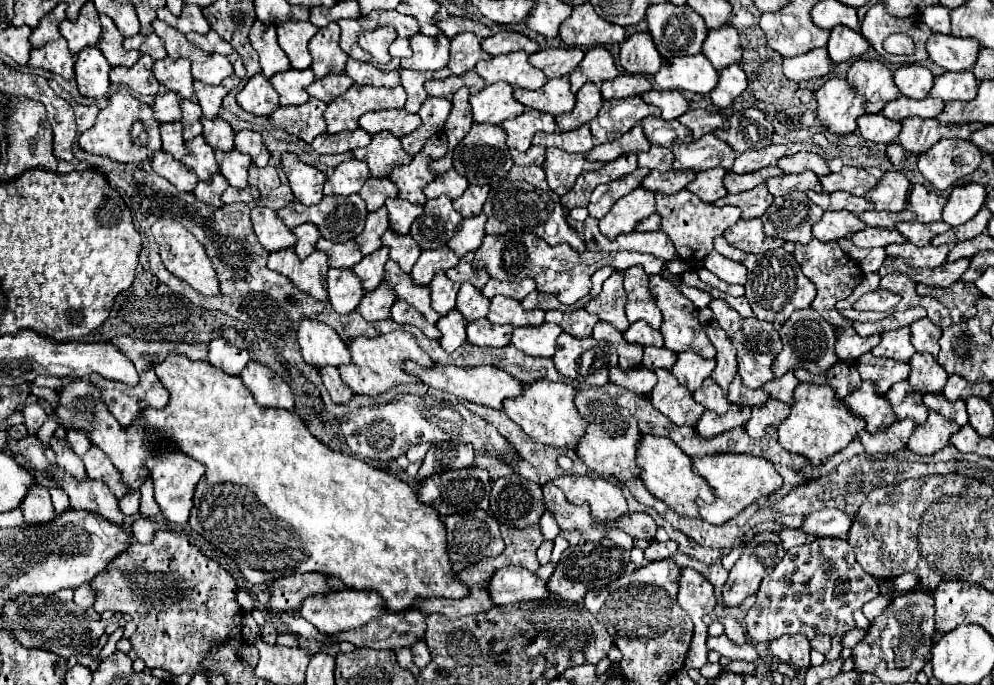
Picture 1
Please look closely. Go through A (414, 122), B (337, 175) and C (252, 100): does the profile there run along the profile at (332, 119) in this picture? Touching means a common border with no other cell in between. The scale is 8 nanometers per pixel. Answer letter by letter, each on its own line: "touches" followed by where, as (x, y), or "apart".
A: touches (378, 110)
B: apart
C: apart

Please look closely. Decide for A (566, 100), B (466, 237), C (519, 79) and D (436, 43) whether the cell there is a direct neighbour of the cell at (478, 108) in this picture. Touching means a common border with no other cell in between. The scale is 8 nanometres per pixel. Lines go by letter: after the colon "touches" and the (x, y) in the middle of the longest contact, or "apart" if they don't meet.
A: touches (518, 100)
B: apart
C: touches (502, 81)
D: apart

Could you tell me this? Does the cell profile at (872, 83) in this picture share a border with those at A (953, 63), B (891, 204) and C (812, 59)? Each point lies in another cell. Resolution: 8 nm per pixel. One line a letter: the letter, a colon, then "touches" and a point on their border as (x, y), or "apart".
A: apart
B: apart
C: apart

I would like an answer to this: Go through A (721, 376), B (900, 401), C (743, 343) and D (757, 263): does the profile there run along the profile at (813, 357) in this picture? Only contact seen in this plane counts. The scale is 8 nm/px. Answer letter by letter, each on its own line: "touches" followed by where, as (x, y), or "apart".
A: apart
B: apart
C: touches (777, 353)
D: touches (791, 315)

